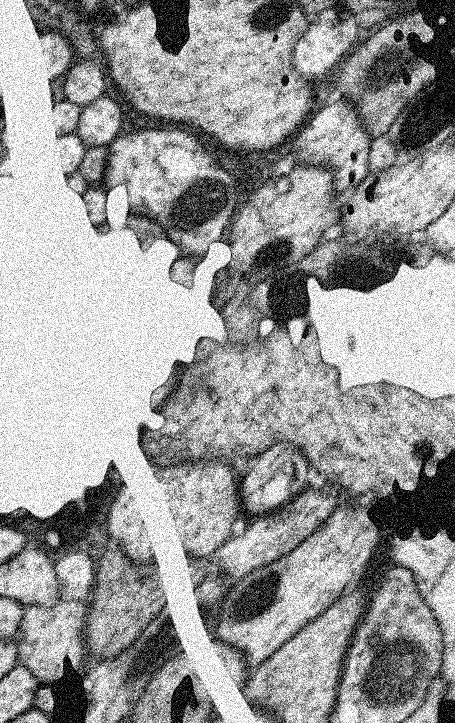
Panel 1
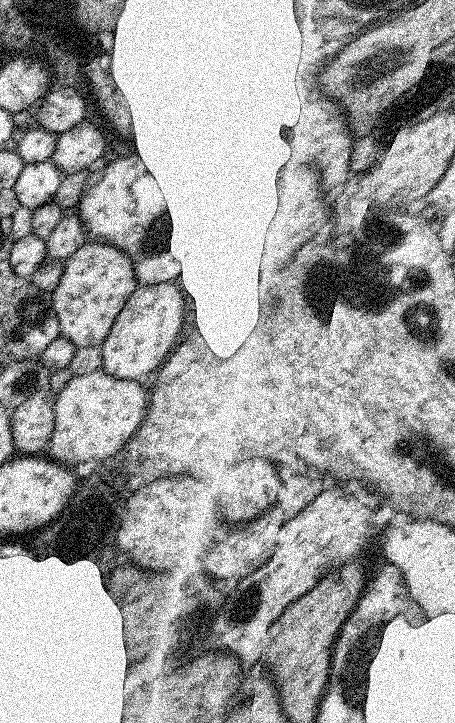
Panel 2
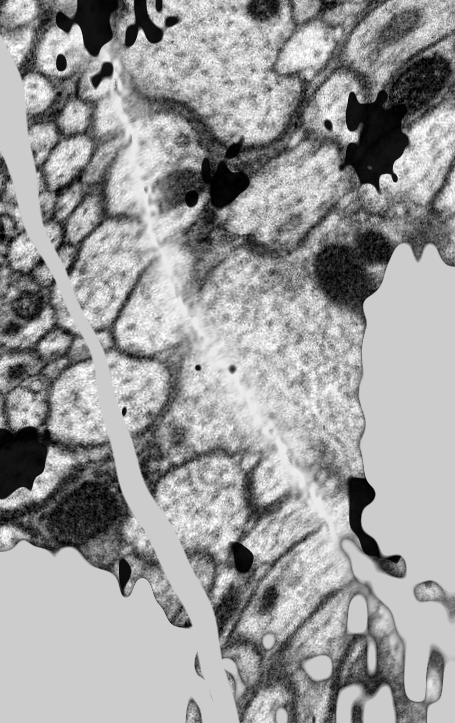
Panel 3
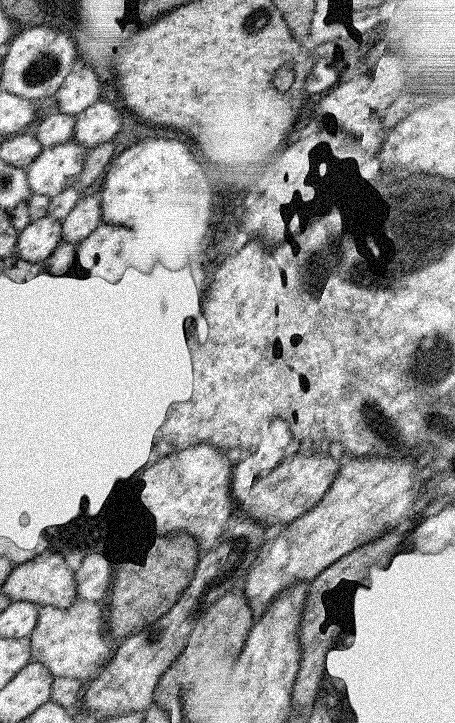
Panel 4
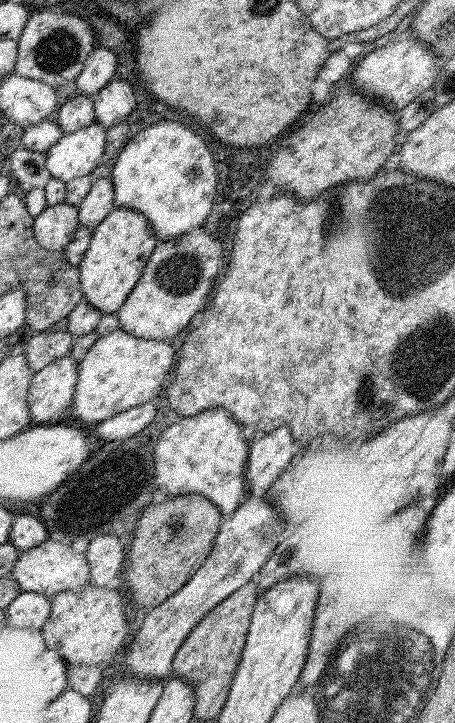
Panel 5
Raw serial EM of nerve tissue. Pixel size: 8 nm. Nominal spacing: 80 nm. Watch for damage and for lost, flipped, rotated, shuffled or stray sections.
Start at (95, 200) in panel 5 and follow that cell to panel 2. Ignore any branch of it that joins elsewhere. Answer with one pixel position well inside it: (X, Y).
(70, 236)

